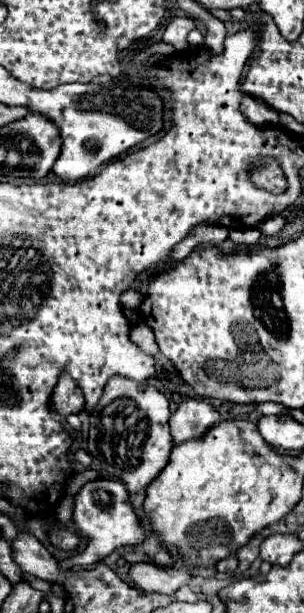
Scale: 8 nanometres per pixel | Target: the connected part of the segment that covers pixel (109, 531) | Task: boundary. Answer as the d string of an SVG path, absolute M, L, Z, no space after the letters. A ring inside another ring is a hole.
M114 479L88 481L80 489L80 493L76 495L74 523L78 525L78 529L86 537L90 537L90 543L88 543L88 551L78 553L69 559L60 561L60 569L64 569L64 571L70 571L76 565L80 565L80 567L96 565L106 555L110 555L114 549L124 547L124 545L136 547L136 545L144 543L144 539L146 539L146 529L140 523L134 507L130 505L130 495L128 495L126 487L120 481L114 481ZM102 495L104 495L104 505L102 505Z

